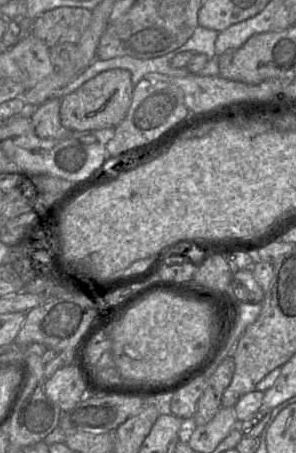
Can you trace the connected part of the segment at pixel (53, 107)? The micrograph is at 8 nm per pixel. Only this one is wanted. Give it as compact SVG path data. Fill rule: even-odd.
M50 98L41 104L31 116L36 135L42 139L63 140L73 131L65 128L60 120L61 99Z

